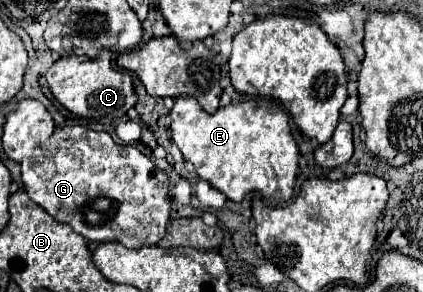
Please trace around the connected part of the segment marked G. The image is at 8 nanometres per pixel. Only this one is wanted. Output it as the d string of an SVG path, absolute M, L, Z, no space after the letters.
M85 126L55 128L51 138L41 140L29 156L18 162L25 192L41 208L45 208L57 222L69 224L77 234L93 242L121 242L127 248L155 246L169 224L171 198L169 178L135 146L117 144L107 132L95 132Z

